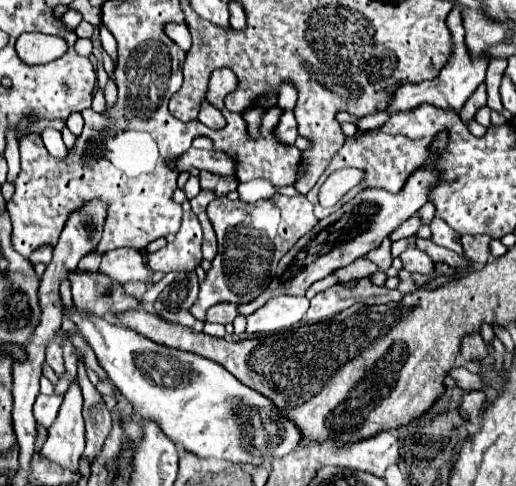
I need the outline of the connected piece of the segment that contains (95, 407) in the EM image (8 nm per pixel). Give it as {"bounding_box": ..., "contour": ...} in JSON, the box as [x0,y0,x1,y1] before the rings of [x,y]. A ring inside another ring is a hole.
{"bounding_box":[77,365,111,461],"contour":[[[79,365],[79,371],[77,371],[77,379],[81,383],[81,389],[83,389],[83,419],[85,419],[85,457],[89,461],[93,461],[101,447],[103,447],[103,441],[105,437],[109,435],[111,431],[111,413],[109,409],[105,407],[101,395],[97,393],[97,389],[89,383],[87,379],[87,373],[85,373],[85,365]]]}

